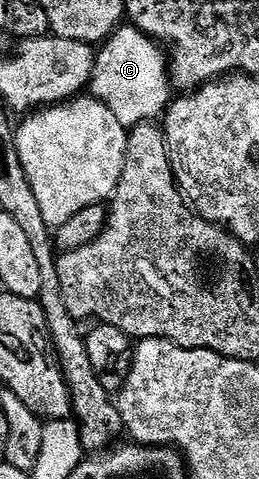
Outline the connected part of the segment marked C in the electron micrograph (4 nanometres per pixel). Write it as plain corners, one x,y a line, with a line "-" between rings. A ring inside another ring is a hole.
124,24
117,27
97,51
88,85
91,95
107,104
127,130
159,119
171,103
167,57
161,50
148,35
131,24

